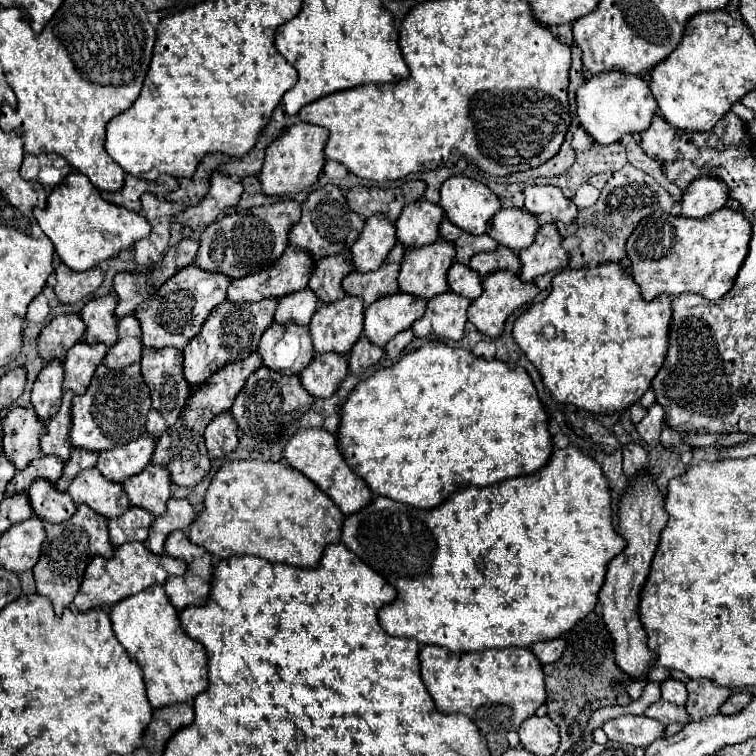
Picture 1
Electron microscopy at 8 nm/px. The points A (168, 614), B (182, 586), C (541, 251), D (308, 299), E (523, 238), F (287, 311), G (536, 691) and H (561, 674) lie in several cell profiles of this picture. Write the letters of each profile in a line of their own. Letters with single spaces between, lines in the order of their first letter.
A
B
C
D F
E
G
H

